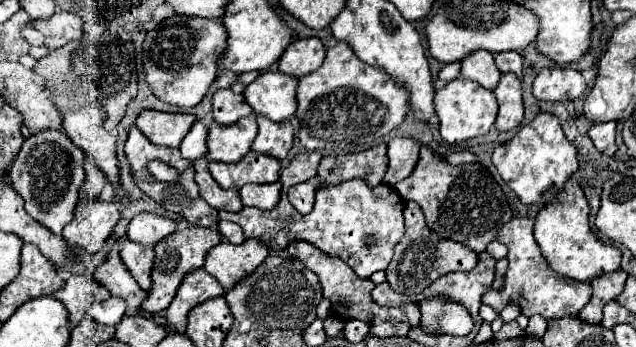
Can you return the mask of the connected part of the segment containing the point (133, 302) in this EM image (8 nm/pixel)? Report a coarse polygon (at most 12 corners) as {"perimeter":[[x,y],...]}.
{"perimeter":[[115,241],[97,267],[95,281],[127,301],[127,315],[139,315],[147,293],[123,267]]}

